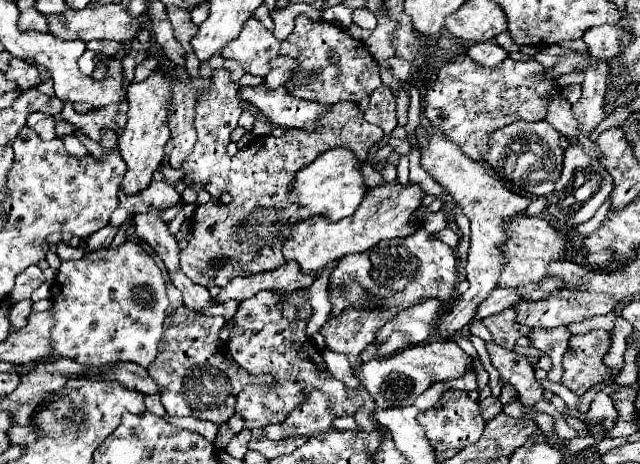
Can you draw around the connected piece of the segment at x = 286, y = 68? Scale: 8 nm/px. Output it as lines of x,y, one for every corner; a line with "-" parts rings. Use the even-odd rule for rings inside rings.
279,56
279,60
271,60
271,72
265,78
267,88
279,88
285,84
287,78
291,78
291,72
295,72
297,62
289,56

